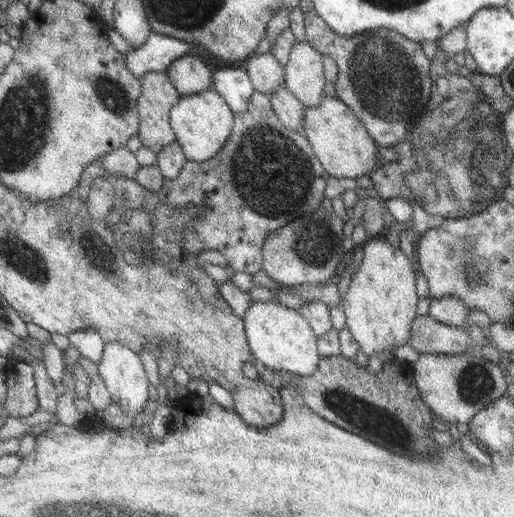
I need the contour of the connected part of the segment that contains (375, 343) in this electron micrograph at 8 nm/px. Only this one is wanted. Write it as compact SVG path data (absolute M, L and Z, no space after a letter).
M367 238L362 247L362 260L351 273L339 308L344 312L344 328L350 332L360 351L368 357L382 350L406 344L410 324L416 314L414 275L416 266L399 247L392 247L386 239Z

